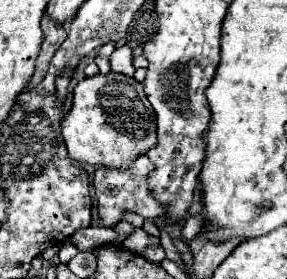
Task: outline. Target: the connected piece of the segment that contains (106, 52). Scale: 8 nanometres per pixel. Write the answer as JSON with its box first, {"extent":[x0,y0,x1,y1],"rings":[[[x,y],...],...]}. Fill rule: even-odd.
{"extent":[96,42,116,74],"rings":[[[110,42],[110,44],[104,44],[100,48],[100,52],[96,54],[96,64],[98,64],[98,68],[100,68],[102,74],[108,74],[110,72],[110,54],[114,52],[114,48],[116,46]]]}

